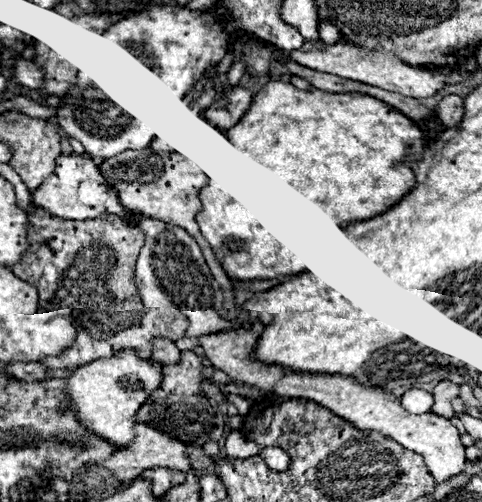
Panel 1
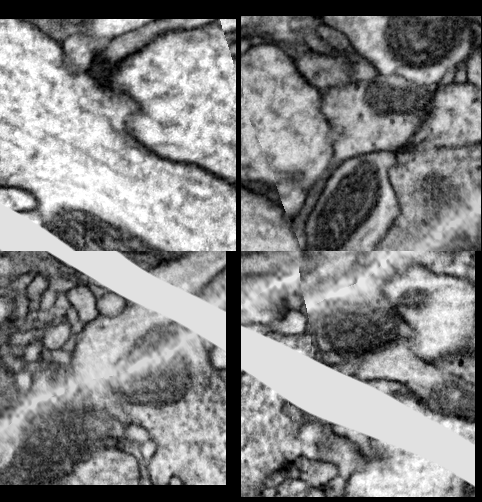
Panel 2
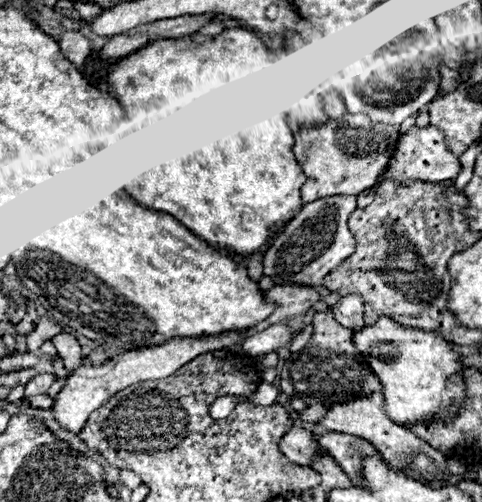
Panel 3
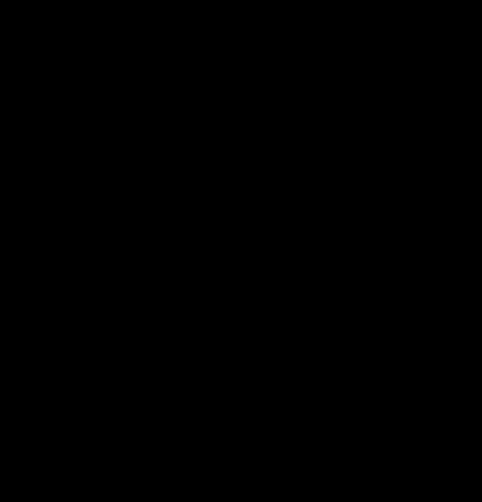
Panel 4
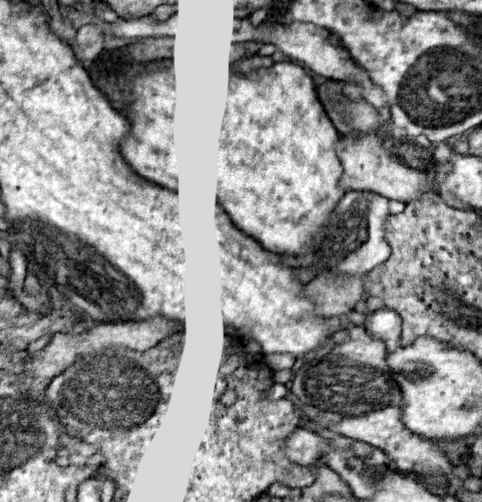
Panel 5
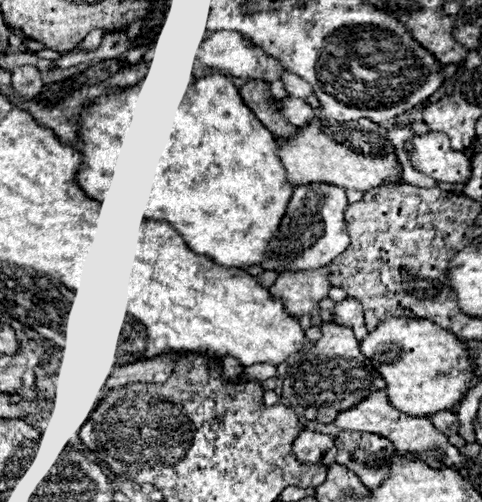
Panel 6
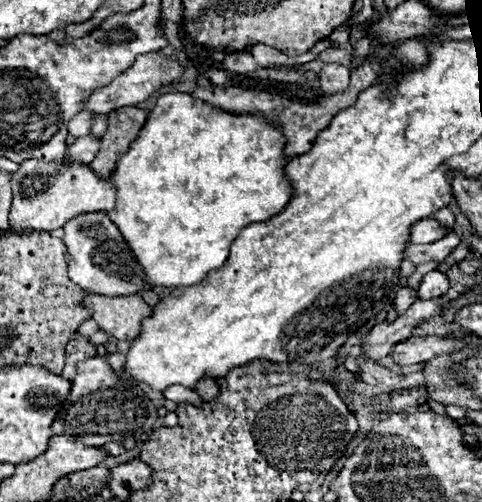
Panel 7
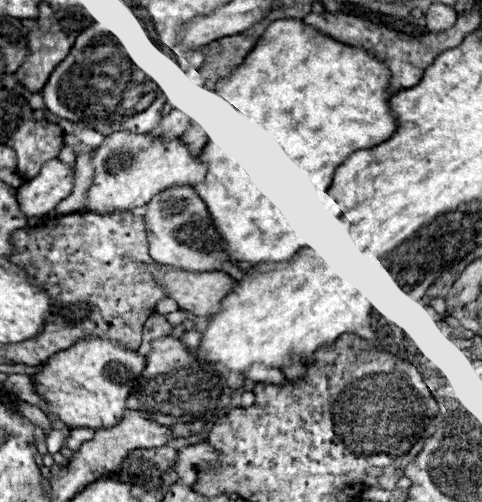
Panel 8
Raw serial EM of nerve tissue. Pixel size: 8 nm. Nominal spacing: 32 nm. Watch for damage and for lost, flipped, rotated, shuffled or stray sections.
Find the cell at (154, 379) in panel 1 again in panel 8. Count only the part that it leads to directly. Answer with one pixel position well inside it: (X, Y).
(87, 387)

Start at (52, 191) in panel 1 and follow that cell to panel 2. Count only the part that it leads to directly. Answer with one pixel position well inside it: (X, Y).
(455, 118)

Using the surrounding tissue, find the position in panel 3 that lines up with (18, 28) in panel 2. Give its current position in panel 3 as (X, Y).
(18, 21)

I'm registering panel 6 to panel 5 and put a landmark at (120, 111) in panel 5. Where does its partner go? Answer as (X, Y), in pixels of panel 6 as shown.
(68, 143)

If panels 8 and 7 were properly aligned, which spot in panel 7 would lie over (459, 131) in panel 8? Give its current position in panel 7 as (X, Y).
(349, 200)

